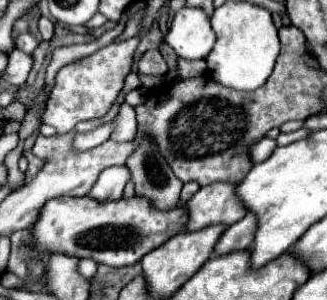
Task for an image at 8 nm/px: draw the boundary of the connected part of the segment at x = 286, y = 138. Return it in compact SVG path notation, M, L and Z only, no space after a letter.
M299 129L299 131L295 131L295 133L281 133L281 135L279 135L275 141L277 141L277 147L281 147L281 145L295 143L295 141L303 139L305 135L309 135L309 131L305 131L305 129Z

